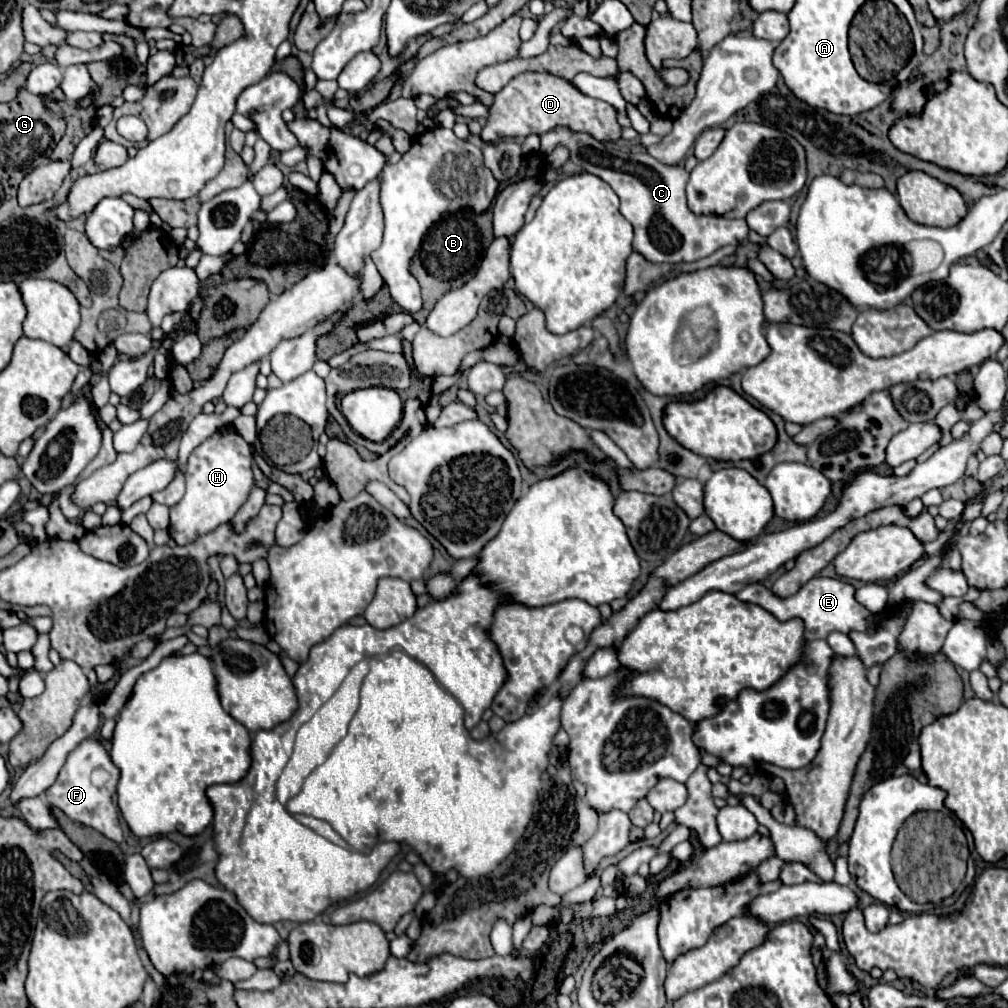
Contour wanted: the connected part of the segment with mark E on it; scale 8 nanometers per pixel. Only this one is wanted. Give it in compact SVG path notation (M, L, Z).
M813 578L805 586L801 586L799 592L795 592L793 596L787 596L787 598L775 596L761 582L753 582L753 584L745 586L735 596L743 602L757 604L757 606L765 608L767 612L771 612L781 622L791 620L791 618L801 618L805 622L805 638L807 640L821 640L821 638L827 638L829 632L847 634L849 630L859 630L859 632L867 630L867 616L871 612L865 610L865 606L861 606L855 600L853 592L855 592L855 588L851 584L839 580L839 578Z

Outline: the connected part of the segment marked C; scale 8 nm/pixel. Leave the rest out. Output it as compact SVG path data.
M563 126L541 136L543 154L551 154L555 146L567 146L571 152L571 162L589 174L599 176L613 188L621 200L621 214L635 228L633 250L641 252L651 262L695 262L711 256L721 246L743 242L749 234L745 220L729 220L725 216L695 216L687 208L685 186L689 174L681 166L665 166L647 152L631 154L611 146L607 148L603 142L591 138L589 134L573 134Z

